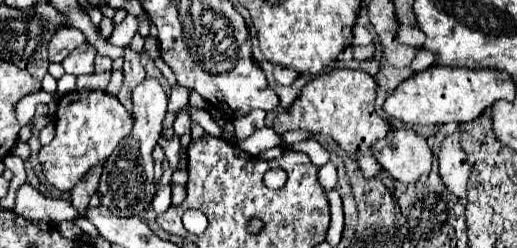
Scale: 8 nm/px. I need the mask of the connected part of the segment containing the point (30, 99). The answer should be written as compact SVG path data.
M43 90L41 93L35 93L27 95L16 105L16 119L21 127L26 126L32 120L36 106L40 101L48 100L48 103L52 101L52 95Z

